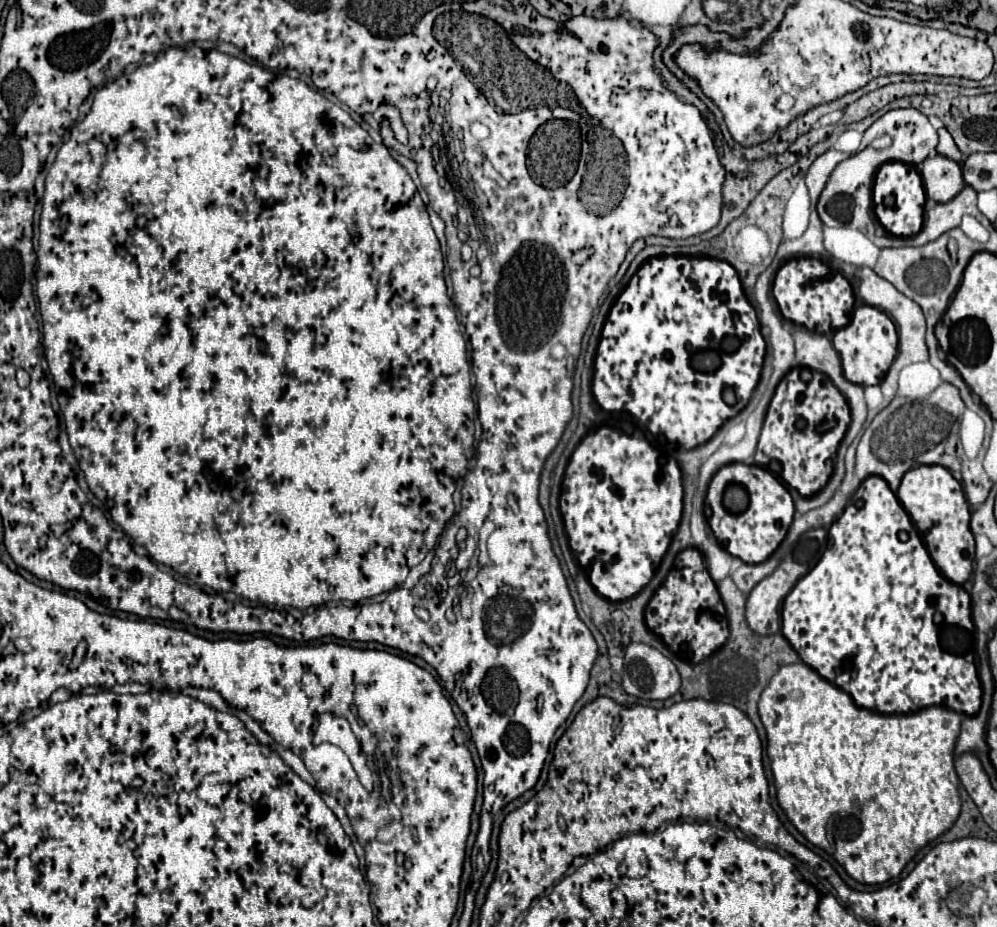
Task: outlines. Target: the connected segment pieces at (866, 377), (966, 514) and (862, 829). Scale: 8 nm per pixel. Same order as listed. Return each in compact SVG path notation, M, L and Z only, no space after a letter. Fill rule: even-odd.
M860 305L854 311L852 321L846 327L836 331L834 347L840 353L844 377L848 381L858 383L858 385L878 385L886 377L886 373L896 357L896 351L898 351L896 325L880 309L876 309L872 305Z
M918 465L904 475L898 489L898 499L922 533L928 553L942 575L958 585L966 583L974 569L976 543L970 531L970 505L960 481L954 479L954 475L942 465Z
M803 661L784 665L764 689L758 703L768 735L778 803L792 825L816 847L828 851L846 873L868 885L886 883L930 841L946 833L960 815L954 745L960 715L946 707L928 707L906 715L882 715L862 709L854 699L818 677Z

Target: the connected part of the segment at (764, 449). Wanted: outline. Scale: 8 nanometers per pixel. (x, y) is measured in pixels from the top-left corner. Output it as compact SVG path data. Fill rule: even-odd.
M796 367L776 387L772 397L758 451L758 465L778 465L778 477L794 487L800 495L816 495L830 479L834 471L834 459L838 445L850 425L850 407L846 397L834 387L834 383L818 371ZM804 419L806 427L798 429L796 421Z

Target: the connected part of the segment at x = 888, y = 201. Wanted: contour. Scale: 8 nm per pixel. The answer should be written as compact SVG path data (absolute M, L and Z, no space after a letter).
M900 161L882 165L876 175L872 199L874 199L874 213L888 233L898 235L898 237L910 237L922 229L926 193L924 193L922 177L914 165L900 163Z

